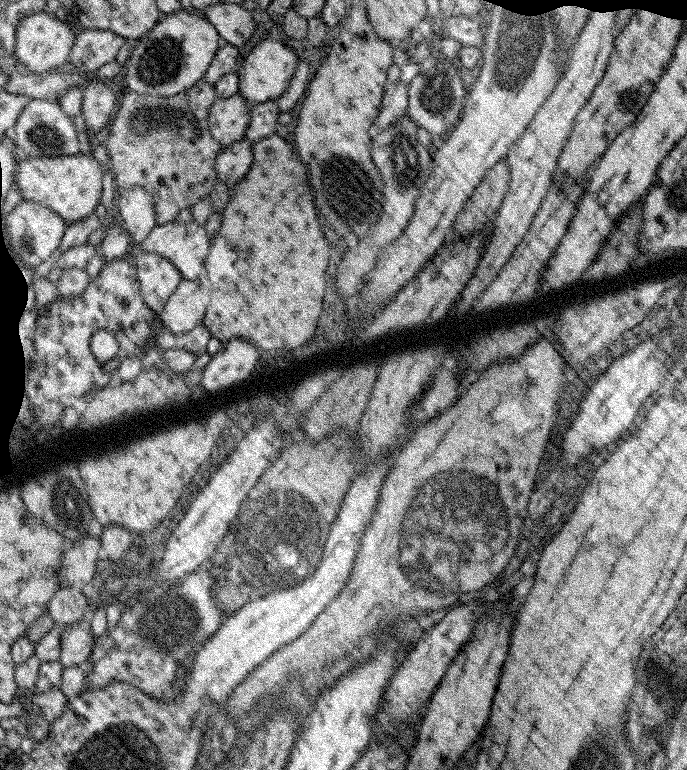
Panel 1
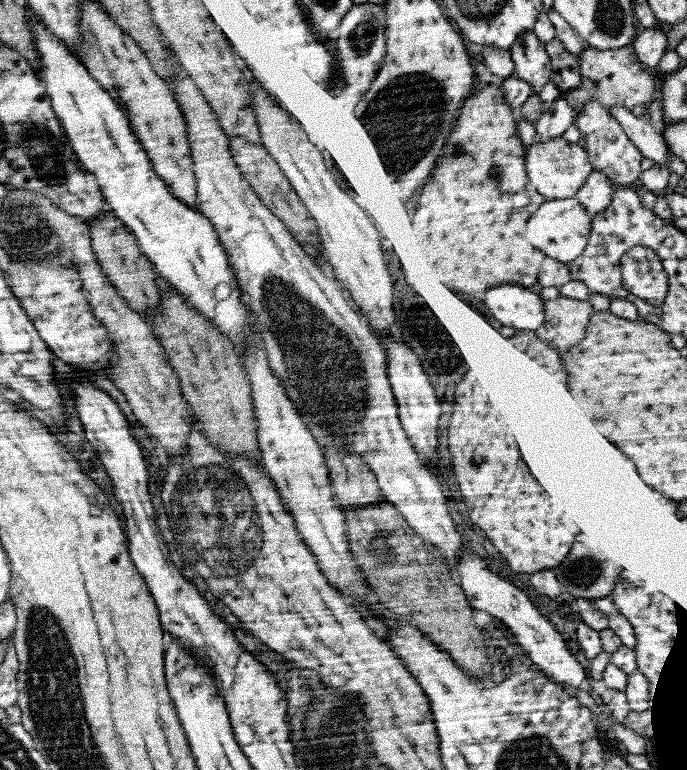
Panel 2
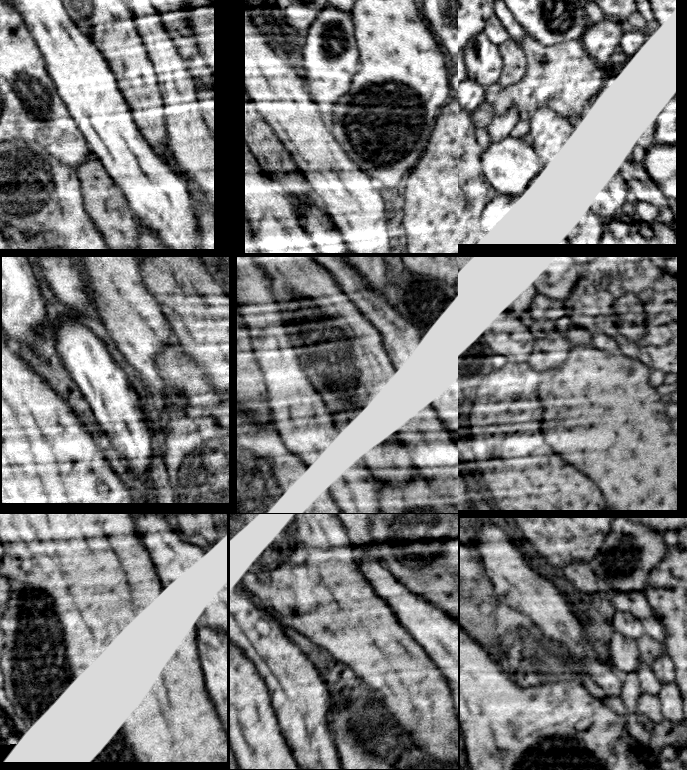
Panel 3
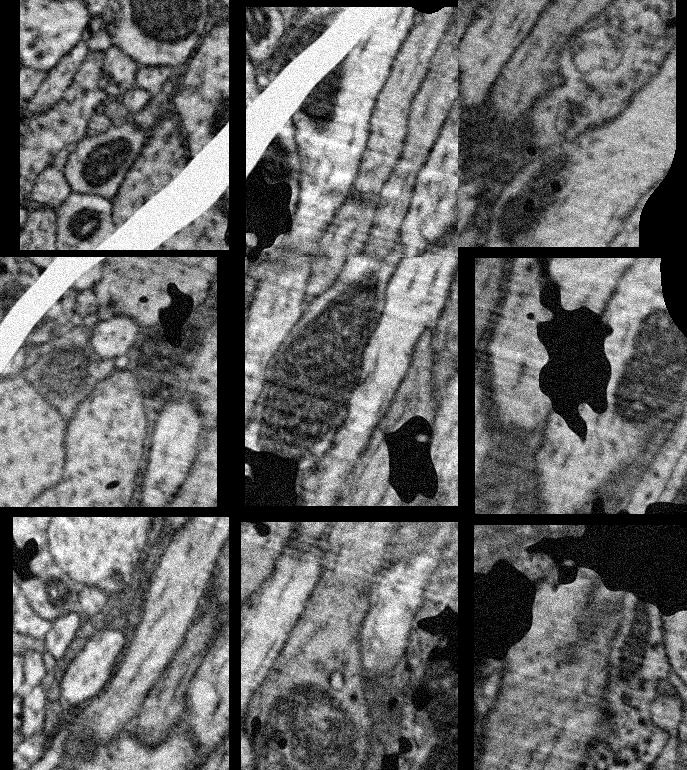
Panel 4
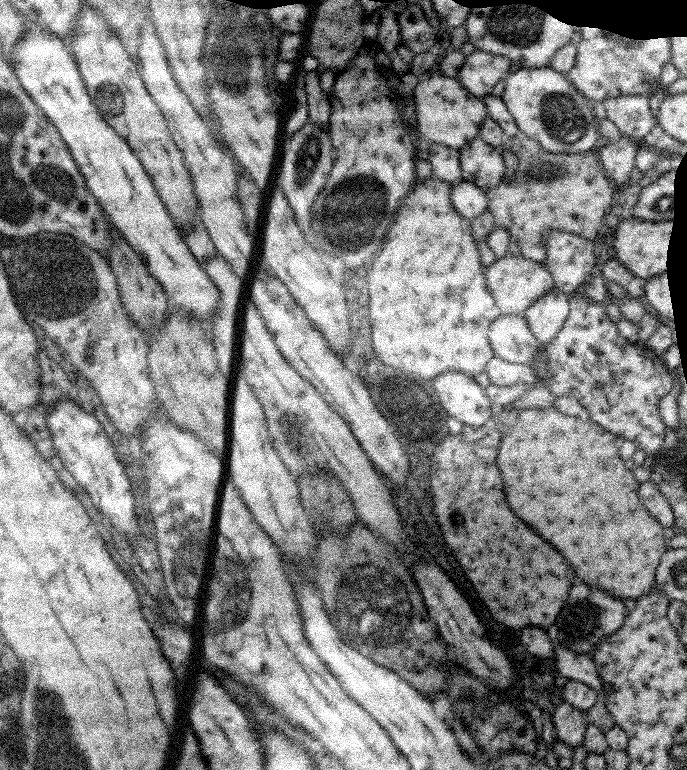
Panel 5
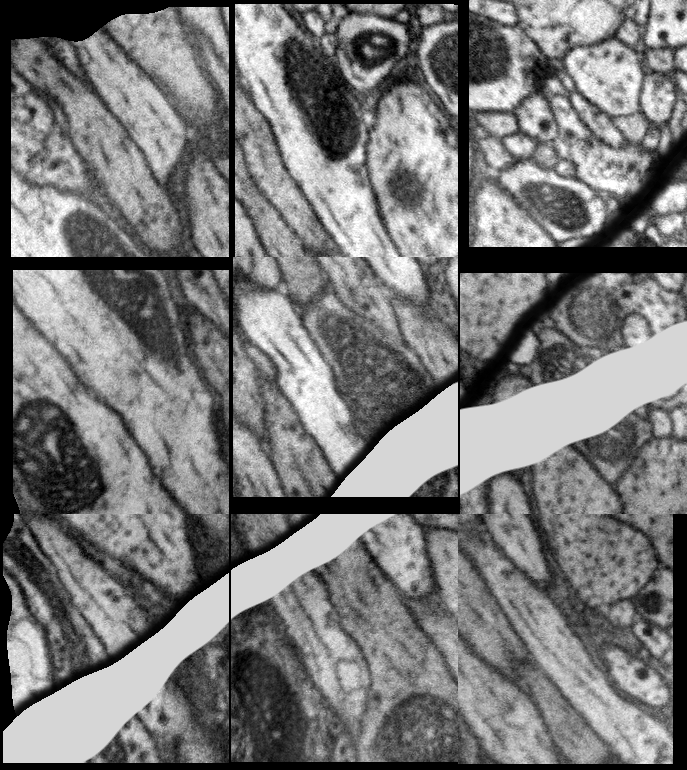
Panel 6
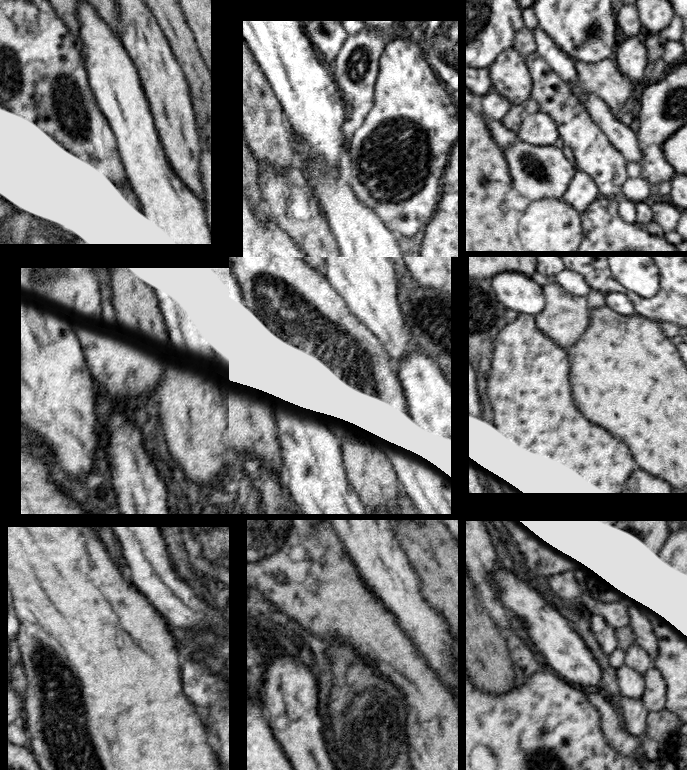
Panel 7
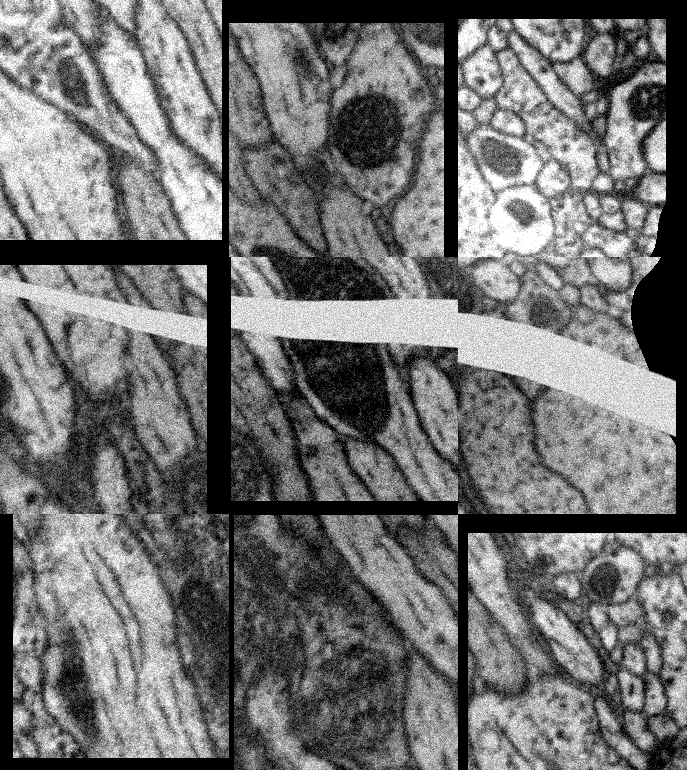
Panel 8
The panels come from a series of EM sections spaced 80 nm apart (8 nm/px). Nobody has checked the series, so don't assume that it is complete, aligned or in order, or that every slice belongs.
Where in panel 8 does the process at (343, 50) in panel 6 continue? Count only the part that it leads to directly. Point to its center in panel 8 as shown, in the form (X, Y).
(337, 27)

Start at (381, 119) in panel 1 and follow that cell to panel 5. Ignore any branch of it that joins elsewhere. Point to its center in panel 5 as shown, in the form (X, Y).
(319, 102)

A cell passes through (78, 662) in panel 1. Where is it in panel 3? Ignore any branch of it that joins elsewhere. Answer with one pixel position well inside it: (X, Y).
(622, 652)

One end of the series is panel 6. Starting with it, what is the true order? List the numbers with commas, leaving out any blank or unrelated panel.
6, 4, 8, 7, 2, 3, 5, 1

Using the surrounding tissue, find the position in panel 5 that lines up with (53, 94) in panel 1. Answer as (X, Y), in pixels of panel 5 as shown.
(668, 164)

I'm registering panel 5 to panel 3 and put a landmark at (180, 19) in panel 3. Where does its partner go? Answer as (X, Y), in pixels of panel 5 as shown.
(223, 128)

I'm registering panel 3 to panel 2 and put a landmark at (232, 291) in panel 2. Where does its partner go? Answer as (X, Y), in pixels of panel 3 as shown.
(241, 277)

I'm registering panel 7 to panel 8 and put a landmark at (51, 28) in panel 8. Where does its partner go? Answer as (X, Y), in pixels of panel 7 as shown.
(52, 51)

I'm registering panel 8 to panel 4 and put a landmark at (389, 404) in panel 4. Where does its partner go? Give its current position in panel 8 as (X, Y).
(259, 376)

